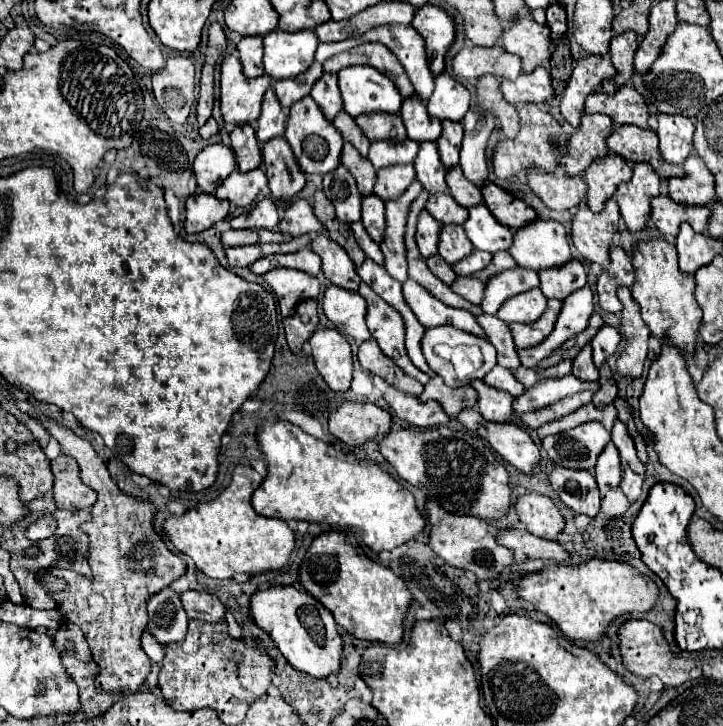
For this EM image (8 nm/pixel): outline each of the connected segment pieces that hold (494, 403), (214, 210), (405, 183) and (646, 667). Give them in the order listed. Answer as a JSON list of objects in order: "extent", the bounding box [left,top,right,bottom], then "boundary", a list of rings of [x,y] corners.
[{"extent":[473,381,513,423],"boundary":[[[475,381],[473,385],[479,393],[479,413],[493,423],[507,423],[513,417],[513,397],[499,389],[485,385],[483,381]]]},{"extent":[185,193,229,233],"boundary":[[[193,193],[187,199],[185,231],[187,233],[205,231],[219,219],[225,219],[227,213],[229,213],[227,201],[219,201],[215,195],[207,195],[207,193]]]},{"extent":[375,165,415,201],"boundary":[[[395,165],[391,169],[379,169],[375,195],[381,197],[383,201],[399,199],[413,181],[415,181],[413,165]]]},{"extent":[617,619,703,685],"boundary":[[[629,619],[623,621],[617,629],[617,637],[619,637],[619,651],[623,657],[623,665],[637,677],[651,677],[657,675],[665,685],[681,685],[689,679],[697,679],[703,675],[701,669],[695,667],[695,659],[683,659],[683,657],[675,657],[661,633],[661,629],[645,619]]]}]

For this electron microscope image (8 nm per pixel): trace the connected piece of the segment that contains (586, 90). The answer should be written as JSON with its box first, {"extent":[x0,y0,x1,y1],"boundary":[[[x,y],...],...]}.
{"extent":[561,55,615,127],"boundary":[[[585,55],[575,63],[573,75],[565,87],[563,99],[561,99],[561,115],[565,121],[569,121],[573,127],[579,125],[579,117],[583,113],[585,97],[593,91],[601,89],[601,81],[607,77],[613,77],[615,69],[609,57],[601,55]]]}

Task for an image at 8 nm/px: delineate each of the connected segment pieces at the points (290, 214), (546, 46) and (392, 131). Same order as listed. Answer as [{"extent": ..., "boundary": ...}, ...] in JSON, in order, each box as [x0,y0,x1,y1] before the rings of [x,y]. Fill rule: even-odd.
[{"extent":[279,199,323,237],"boundary":[[[297,199],[291,203],[291,207],[285,211],[283,219],[279,221],[279,231],[297,237],[305,233],[321,233],[323,225],[319,219],[313,215],[313,207],[305,199]]]},{"extent":[501,13,551,73],"boundary":[[[519,13],[515,21],[509,21],[501,33],[501,45],[507,53],[513,53],[521,59],[523,73],[531,73],[551,55],[549,29],[535,23],[529,13]]]},{"extent":[355,113,407,143],"boundary":[[[371,113],[371,115],[357,117],[355,123],[359,125],[359,129],[369,141],[397,141],[399,143],[407,137],[399,115],[387,117],[387,113]]]}]

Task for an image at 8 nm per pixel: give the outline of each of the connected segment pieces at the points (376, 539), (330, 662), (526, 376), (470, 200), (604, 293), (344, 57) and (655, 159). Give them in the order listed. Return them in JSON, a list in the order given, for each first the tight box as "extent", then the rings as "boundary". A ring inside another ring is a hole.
[{"extent":[251,421,425,551],"boundary":[[[267,421],[259,427],[257,433],[259,447],[267,459],[267,477],[255,489],[251,503],[259,515],[275,517],[275,519],[303,519],[303,521],[317,521],[327,523],[331,527],[351,527],[361,533],[361,539],[367,547],[377,551],[391,551],[393,547],[413,539],[417,533],[423,531],[425,519],[415,507],[415,499],[411,491],[401,487],[389,473],[381,471],[377,463],[357,461],[353,455],[335,451],[329,443],[311,437],[309,433],[301,431],[297,425],[289,421]]]},{"extent":[251,587,343,677],"boundary":[[[269,587],[265,591],[255,591],[251,595],[251,617],[255,621],[255,625],[259,629],[263,629],[279,647],[279,651],[283,653],[283,657],[287,659],[287,663],[297,669],[297,671],[305,671],[313,677],[333,677],[339,669],[339,659],[341,659],[341,649],[343,649],[343,641],[337,633],[337,625],[335,619],[331,617],[331,613],[319,603],[315,601],[311,595],[295,589],[295,587]],[[303,605],[315,605],[321,617],[321,623],[325,627],[325,639],[323,643],[317,643],[315,639],[311,639],[311,635],[307,633],[307,629],[299,623],[297,619],[297,609]]]},{"extent":[513,367,541,389],"boundary":[[[517,367],[513,369],[513,375],[525,385],[525,389],[531,389],[537,381],[541,381],[539,369],[527,369],[527,367]]]},{"extent":[447,165,483,209],"boundary":[[[459,165],[447,171],[447,185],[449,185],[449,193],[453,195],[453,199],[465,209],[471,209],[471,205],[475,207],[483,201],[481,189],[471,185],[471,181],[463,177],[463,171],[459,169]]]},{"extent":[597,245,635,313],"boundary":[[[611,245],[611,263],[607,269],[601,271],[601,275],[597,277],[597,295],[599,295],[599,305],[603,311],[609,313],[619,313],[621,301],[617,299],[617,287],[619,285],[633,285],[635,273],[631,267],[631,257],[619,249],[619,253],[615,253],[615,245]]]},{"extent":[323,43,413,99],"boundary":[[[379,43],[359,45],[347,53],[339,53],[331,57],[329,61],[325,61],[323,69],[325,73],[339,73],[341,69],[353,67],[353,65],[369,65],[379,69],[383,75],[387,75],[395,83],[403,99],[413,97],[413,85],[407,81],[403,67],[399,65],[399,61],[395,61],[393,53],[385,45],[379,45]]]},{"extent":[607,125,683,177],"boundary":[[[615,125],[613,133],[607,137],[607,147],[629,161],[647,161],[653,165],[659,177],[683,177],[681,165],[671,165],[659,153],[659,141],[653,129],[643,129],[637,125]]]}]

